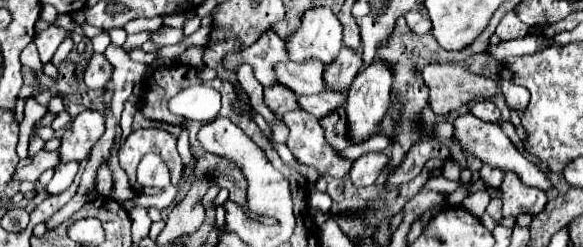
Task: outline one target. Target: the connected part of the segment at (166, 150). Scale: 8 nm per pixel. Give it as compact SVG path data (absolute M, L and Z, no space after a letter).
M145 128L145 130L131 132L129 138L125 140L125 144L121 144L121 148L119 148L119 164L127 172L131 186L137 188L135 170L137 170L139 160L147 152L157 152L165 160L165 164L171 170L171 184L179 186L183 180L183 164L181 164L179 152L177 152L177 138L173 134L169 134L165 130L157 130L157 128Z

